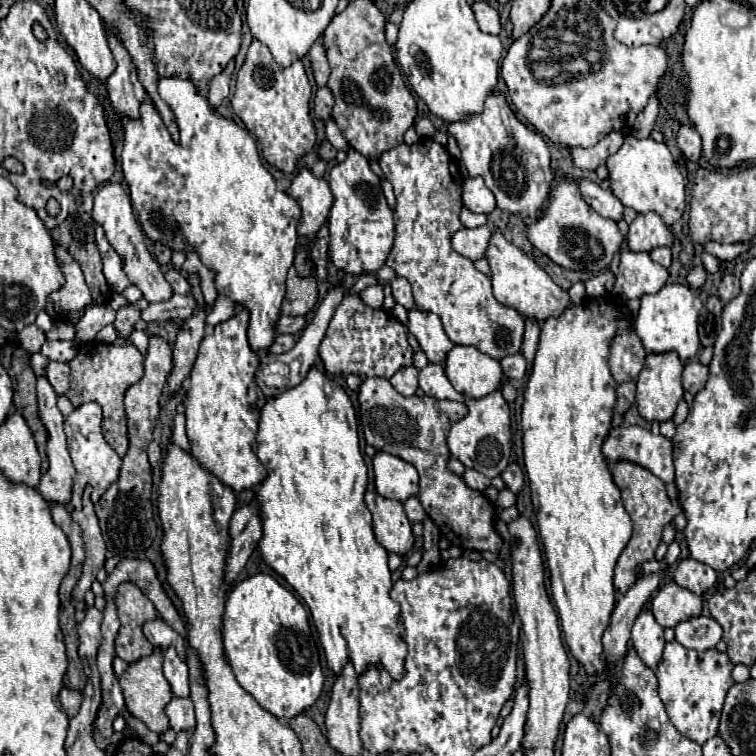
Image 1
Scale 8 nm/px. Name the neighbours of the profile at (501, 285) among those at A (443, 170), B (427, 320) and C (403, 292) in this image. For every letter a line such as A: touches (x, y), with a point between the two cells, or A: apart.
A: touches (504, 304)
B: apart
C: apart

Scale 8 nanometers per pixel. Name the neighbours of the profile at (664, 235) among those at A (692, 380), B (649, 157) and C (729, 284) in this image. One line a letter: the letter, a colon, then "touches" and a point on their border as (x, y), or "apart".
A: apart
B: touches (659, 216)
C: apart

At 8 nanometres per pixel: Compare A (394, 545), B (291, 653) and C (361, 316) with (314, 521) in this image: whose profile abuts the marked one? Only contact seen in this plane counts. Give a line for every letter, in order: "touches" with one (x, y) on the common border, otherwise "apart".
A: touches (372, 525)
B: touches (302, 603)
C: touches (328, 375)

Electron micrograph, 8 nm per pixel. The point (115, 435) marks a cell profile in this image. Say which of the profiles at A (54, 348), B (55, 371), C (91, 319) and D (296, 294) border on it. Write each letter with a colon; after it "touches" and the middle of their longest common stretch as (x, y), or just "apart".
A: touches (74, 354)
B: touches (69, 378)
C: touches (85, 342)
D: apart

